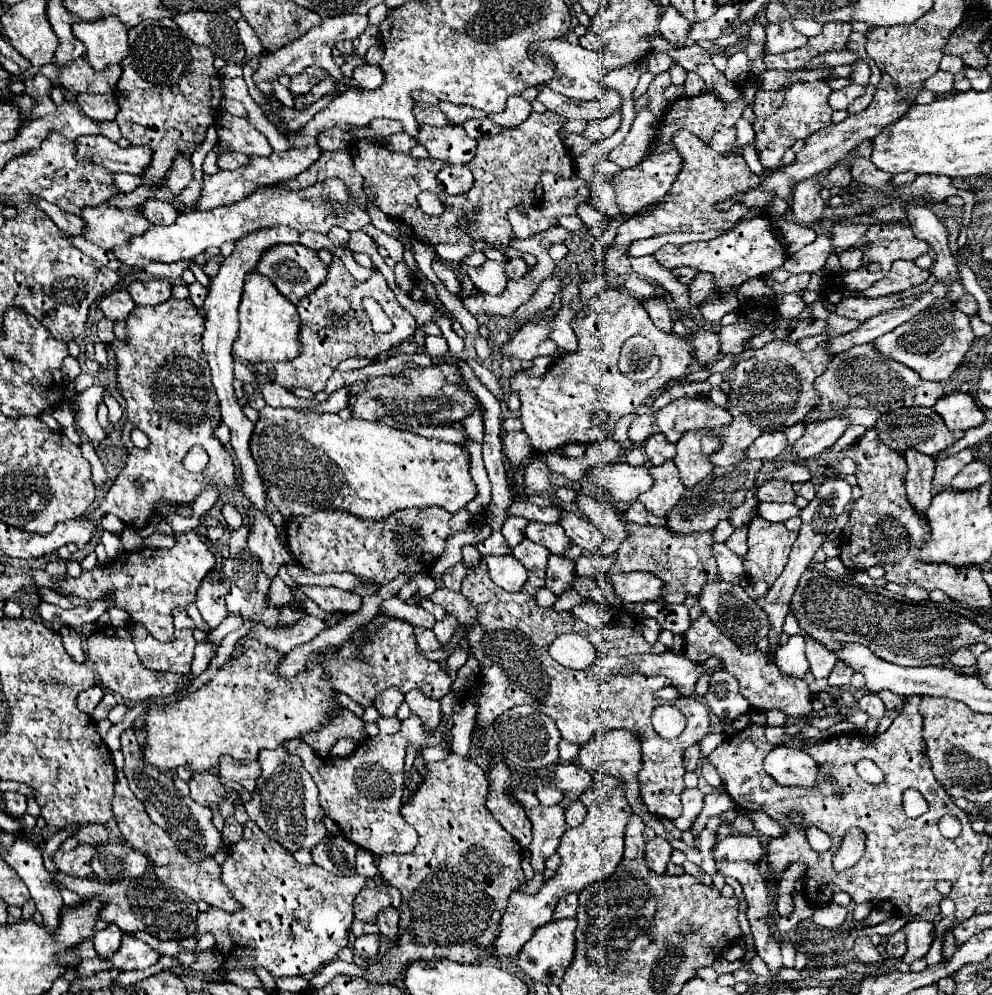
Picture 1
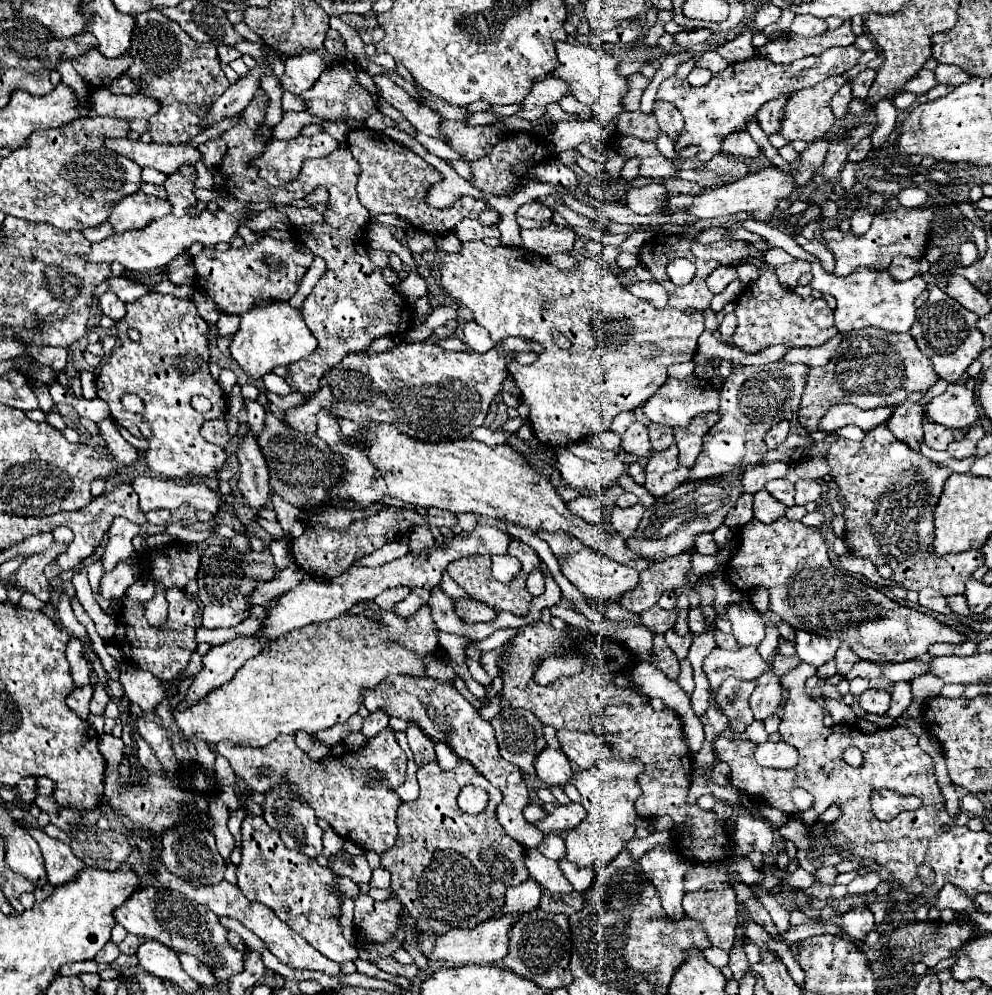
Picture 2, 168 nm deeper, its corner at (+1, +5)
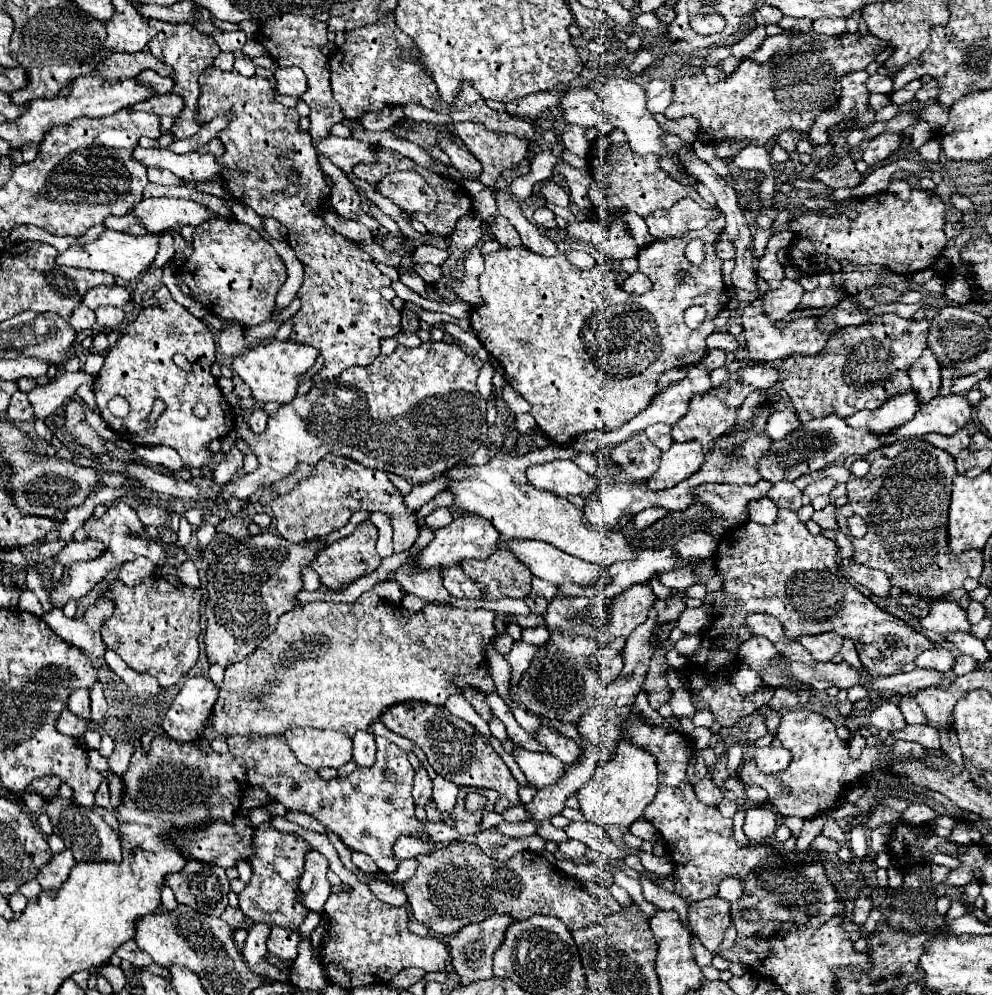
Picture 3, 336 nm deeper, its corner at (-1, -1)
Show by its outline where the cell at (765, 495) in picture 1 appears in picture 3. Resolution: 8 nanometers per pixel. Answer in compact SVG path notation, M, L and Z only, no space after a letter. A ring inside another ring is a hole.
M777 482L771 486L767 496L777 504L777 508L789 508L799 510L803 506L801 502L801 490L793 482Z

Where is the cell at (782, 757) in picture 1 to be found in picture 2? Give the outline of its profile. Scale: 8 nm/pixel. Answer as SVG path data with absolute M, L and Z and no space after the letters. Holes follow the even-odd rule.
M765 742L759 744L755 750L755 758L759 766L765 768L777 768L777 770L789 770L795 768L799 762L799 754L793 746L787 742Z

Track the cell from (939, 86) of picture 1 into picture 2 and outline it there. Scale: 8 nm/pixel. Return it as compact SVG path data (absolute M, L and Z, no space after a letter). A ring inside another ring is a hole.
M923 68L911 82L907 82L905 90L913 92L913 94L925 94L925 92L929 92L929 90L935 88L935 86L937 86L935 74L933 74L931 70L925 70L925 68Z

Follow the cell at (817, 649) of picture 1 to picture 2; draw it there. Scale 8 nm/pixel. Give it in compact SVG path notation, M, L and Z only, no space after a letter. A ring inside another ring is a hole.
M797 630L797 654L803 662L819 668L825 662L833 660L837 648L839 648L839 640L835 638L823 638L805 630Z

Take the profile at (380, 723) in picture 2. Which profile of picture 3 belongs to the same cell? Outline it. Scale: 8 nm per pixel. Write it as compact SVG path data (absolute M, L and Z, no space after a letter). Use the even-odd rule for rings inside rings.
M357 732L353 738L353 762L359 768L369 768L375 762L375 736Z

